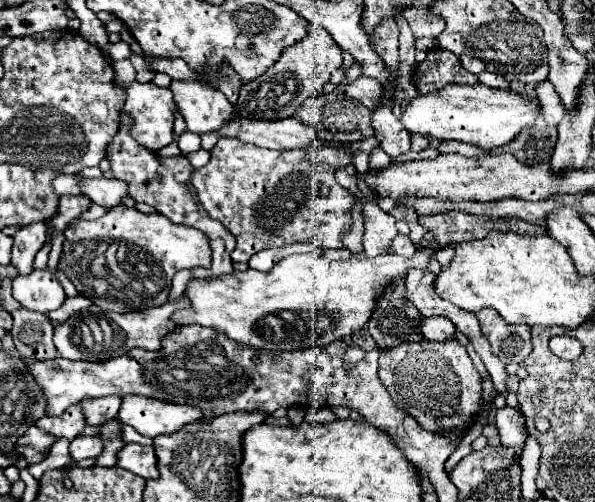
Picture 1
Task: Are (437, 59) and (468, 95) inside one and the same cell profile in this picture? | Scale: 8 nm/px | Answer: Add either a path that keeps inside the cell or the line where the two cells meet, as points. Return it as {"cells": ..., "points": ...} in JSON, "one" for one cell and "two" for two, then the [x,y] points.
{"cells":"two","points":[[421,93],[427,94],[430,92],[435,92],[436,90],[440,90],[440,88],[447,86],[448,84],[474,85],[479,83]]}

